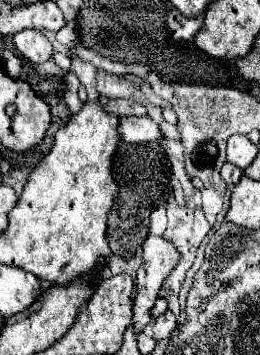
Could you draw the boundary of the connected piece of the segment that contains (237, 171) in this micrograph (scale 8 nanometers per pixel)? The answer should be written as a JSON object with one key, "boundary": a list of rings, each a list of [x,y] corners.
{"boundary":[[[229,162],[223,164],[223,168],[221,168],[221,178],[223,178],[227,184],[237,184],[241,176],[243,176],[243,170],[241,170],[241,168],[237,168],[237,166],[229,164]]]}

